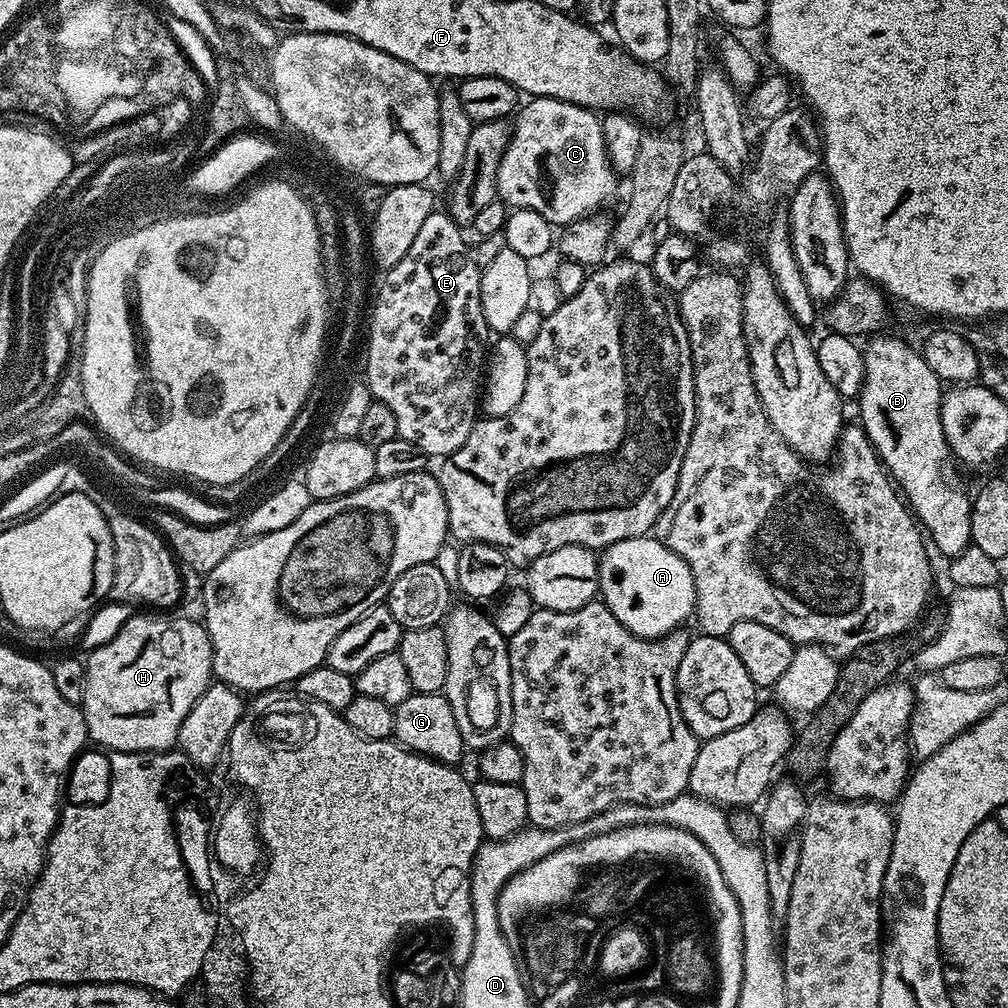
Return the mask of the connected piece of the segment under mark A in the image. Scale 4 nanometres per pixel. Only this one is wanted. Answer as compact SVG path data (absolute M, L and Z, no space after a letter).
M651 535L626 538L603 549L598 559L602 602L635 636L658 640L693 619L696 591L690 566L662 541Z

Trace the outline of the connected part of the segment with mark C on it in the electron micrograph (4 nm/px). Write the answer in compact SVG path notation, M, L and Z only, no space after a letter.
M538 96L527 101L529 104L519 109L515 113L514 123L511 125L512 136L508 140L508 145L498 166L498 174L496 175L496 194L499 199L503 200L508 205L509 209L525 208L530 211L537 211L542 214L553 226L563 226L573 224L576 220L581 219L589 214L595 213L599 204L604 204L616 192L617 173L614 171L611 164L608 162L608 147L604 144L604 126L601 117L597 115L591 108L583 108L577 104L570 102L562 102L558 98L546 98Z

